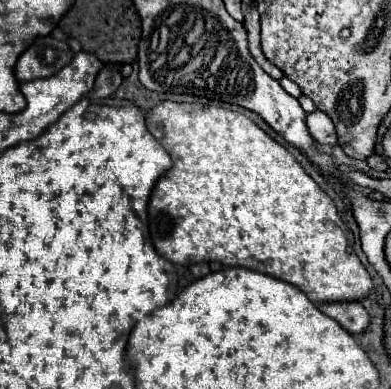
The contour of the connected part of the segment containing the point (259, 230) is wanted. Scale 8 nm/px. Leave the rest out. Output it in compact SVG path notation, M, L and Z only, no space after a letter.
M162 101L158 103L154 109L150 109L150 113L146 115L146 127L148 131L160 141L160 145L164 149L168 149L170 157L172 157L172 167L156 181L154 191L150 195L150 203L148 205L148 223L152 229L152 243L154 249L158 251L158 255L162 255L164 259L172 261L172 263L180 263L180 265L190 265L190 263L200 263L200 261L218 261L224 263L228 267L246 267L252 271L260 271L272 277L278 277L290 285L296 285L302 293L306 293L306 297L312 303L326 303L326 301L360 301L366 293L372 291L372 279L368 275L368 271L364 269L364 265L360 263L360 259L354 253L354 235L352 231L346 227L346 223L338 217L338 211L332 203L332 199L312 181L312 177L300 167L300 163L280 145L276 143L270 135L266 135L256 123L252 123L246 115L240 115L236 111L230 109L222 109L222 107L202 107L198 103L174 103L174 101Z

